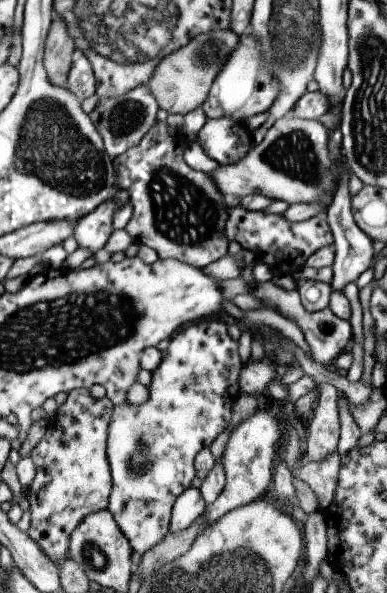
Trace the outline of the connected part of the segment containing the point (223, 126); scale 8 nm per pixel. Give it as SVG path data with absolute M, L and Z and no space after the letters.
M228 116L206 119L196 134L195 142L214 163L232 165L253 147L251 133L242 120L234 121Z

